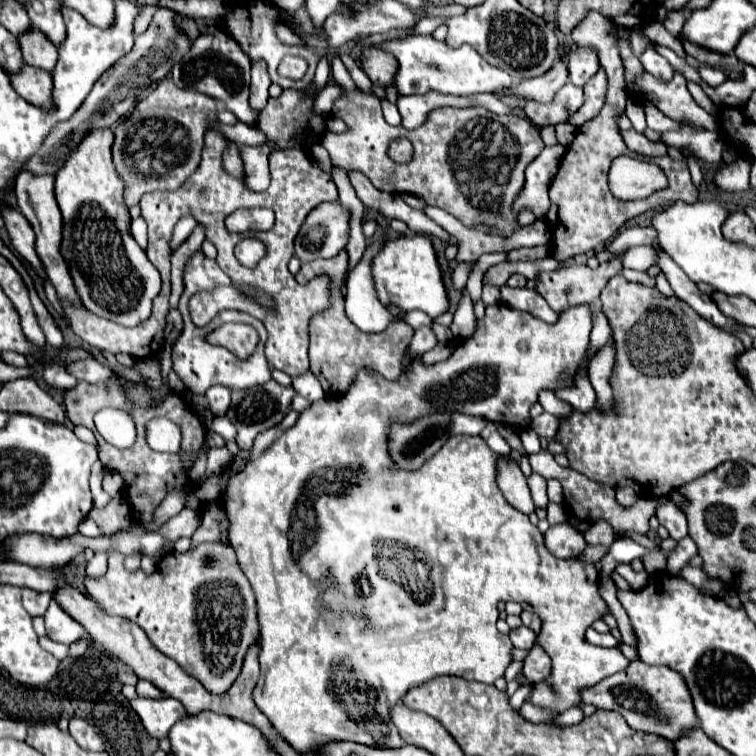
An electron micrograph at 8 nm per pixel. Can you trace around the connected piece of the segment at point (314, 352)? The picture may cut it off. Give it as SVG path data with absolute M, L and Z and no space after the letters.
M335 290L331 294L331 306L325 312L315 314L315 318L311 318L309 322L311 370L319 378L323 390L327 394L343 394L355 380L357 370L361 370L363 366L373 368L387 380L397 380L403 370L401 360L413 338L413 328L405 322L393 322L385 332L365 334L351 320L347 320L343 304L345 304L343 296L339 294L339 290Z

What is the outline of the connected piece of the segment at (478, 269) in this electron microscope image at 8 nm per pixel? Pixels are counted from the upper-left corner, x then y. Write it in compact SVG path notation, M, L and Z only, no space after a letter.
M483 254L483 256L473 264L473 268L471 268L471 272L469 272L469 280L467 280L467 292L471 294L473 302L481 298L481 286L483 286L483 276L485 276L485 272L487 272L491 266L495 266L495 264L503 262L503 260L505 260L505 254Z

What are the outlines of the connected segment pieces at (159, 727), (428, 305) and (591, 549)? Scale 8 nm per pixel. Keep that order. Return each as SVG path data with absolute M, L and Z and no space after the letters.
M135 698L131 700L131 708L139 714L145 730L153 738L167 736L171 726L179 722L179 718L187 718L187 710L175 698L161 698L161 700Z
M415 234L411 238L399 236L399 238L387 240L383 248L373 256L371 272L373 272L377 298L383 306L395 304L405 312L423 310L431 318L437 318L439 314L447 312L449 300L445 296L445 286L439 274L439 264L429 236Z
M587 546L585 550L583 550L583 554L579 554L579 560L581 562L599 562L605 554L609 552L609 548L607 546Z

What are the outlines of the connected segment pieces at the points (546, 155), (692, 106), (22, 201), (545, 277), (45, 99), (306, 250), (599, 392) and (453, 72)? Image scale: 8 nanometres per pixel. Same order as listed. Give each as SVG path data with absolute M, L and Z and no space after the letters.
M555 144L551 148L545 148L539 158L535 158L535 162L531 162L531 166L527 166L527 174L525 174L525 186L519 194L519 198L515 200L515 210L521 208L531 208L535 212L537 218L545 218L547 210L549 210L549 184L557 174L561 156L565 154L565 146L563 144Z
M643 72L643 78L639 78L639 86L647 90L647 100L655 104L665 116L679 120L679 122L693 122L701 130L719 130L717 118L713 118L709 112L705 112L693 96L687 90L687 80L675 72L673 80L663 82L647 72Z
M19 174L17 178L17 184L15 184L15 196L17 196L17 204L19 204L19 210L21 214L29 220L31 228L35 230L35 236L37 236L37 254L45 266L45 272L51 280L51 284L55 286L57 290L57 296L73 306L81 306L81 298L75 290L75 284L73 284L73 278L67 270L67 262L63 262L63 256L59 254L59 242L63 240L63 218L61 218L61 210L57 206L57 200L55 200L55 192L53 192L53 184L55 184L55 178L53 176L33 176L33 174Z
M613 258L609 262L603 262L597 270L591 270L587 266L569 266L565 270L557 270L557 272L541 272L535 278L535 290L547 300L547 304L555 312L561 312L571 306L595 302L599 298L603 286L607 284L607 280L619 272L621 272L621 258Z
M23 64L21 72L11 76L11 84L13 84L15 92L21 98L25 98L27 102L31 102L33 106L43 108L43 110L55 108L55 104L53 104L53 78L49 72Z
M321 202L305 218L297 238L295 256L301 262L337 256L349 240L351 212L339 202Z
M608 342L601 347L589 365L589 379L596 393L595 406L602 412L609 411L613 406L613 392L609 378L614 365L615 350Z
M409 36L405 40L385 42L381 48L395 54L399 60L399 70L395 76L395 84L399 86L399 94L427 94L441 92L451 96L471 96L479 90L495 90L507 84L507 74L495 66L483 62L483 58L467 44L461 48L447 48L445 42L433 40L433 36Z

